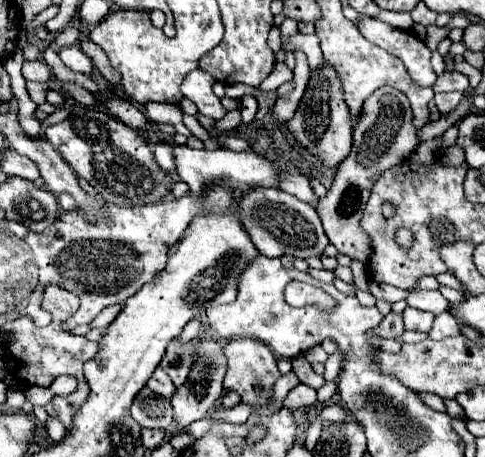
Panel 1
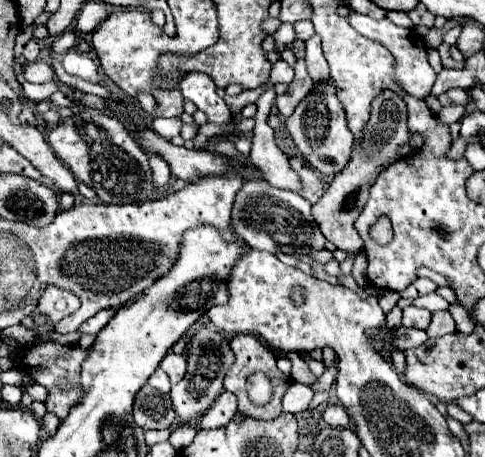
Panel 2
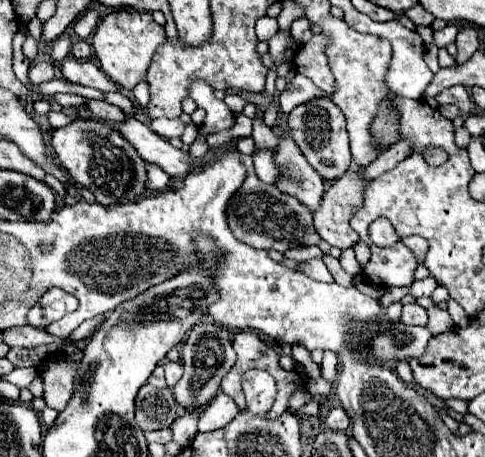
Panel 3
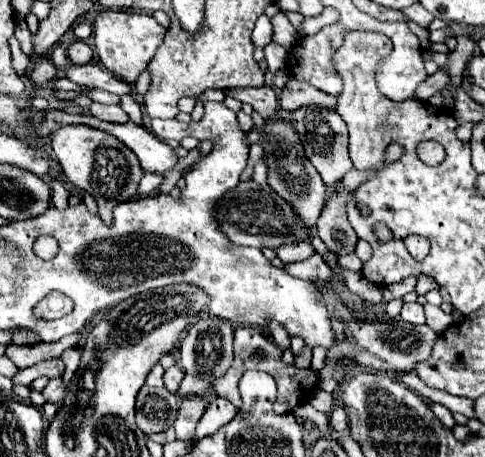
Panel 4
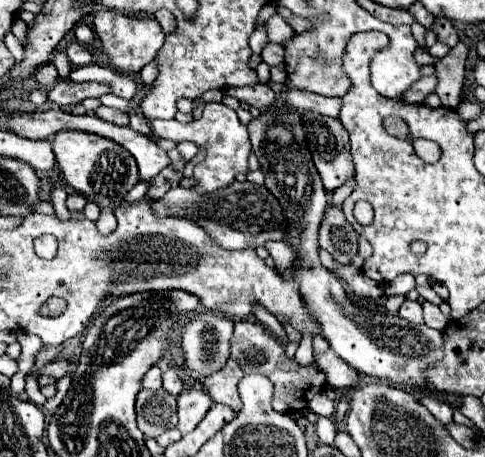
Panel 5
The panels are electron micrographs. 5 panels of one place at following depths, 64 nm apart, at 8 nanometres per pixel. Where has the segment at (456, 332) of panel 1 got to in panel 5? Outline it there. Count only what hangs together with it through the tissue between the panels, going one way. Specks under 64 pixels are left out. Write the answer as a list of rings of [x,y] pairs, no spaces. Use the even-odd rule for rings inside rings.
[[[424,300],[424,302],[422,302],[422,306],[424,306],[424,322],[426,322],[430,328],[444,330],[450,318],[448,318],[448,316],[444,316],[436,304],[430,304],[430,302],[426,302],[426,300]]]

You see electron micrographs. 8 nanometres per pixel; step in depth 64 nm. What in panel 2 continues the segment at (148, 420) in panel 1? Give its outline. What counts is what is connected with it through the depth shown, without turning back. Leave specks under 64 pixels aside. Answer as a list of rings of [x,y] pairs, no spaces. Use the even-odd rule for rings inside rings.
[[[150,384],[142,386],[134,402],[134,422],[142,430],[170,428],[176,420],[172,400],[168,394],[156,392]]]

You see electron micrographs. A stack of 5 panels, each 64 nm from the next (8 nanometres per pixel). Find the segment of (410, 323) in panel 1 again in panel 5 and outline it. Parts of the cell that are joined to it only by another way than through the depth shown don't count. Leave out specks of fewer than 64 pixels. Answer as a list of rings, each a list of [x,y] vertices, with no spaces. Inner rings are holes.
[[[406,300],[406,302],[400,306],[398,314],[400,314],[404,320],[414,322],[414,324],[422,324],[422,322],[424,322],[424,320],[422,320],[422,304],[420,304],[420,302],[414,302],[414,300]]]

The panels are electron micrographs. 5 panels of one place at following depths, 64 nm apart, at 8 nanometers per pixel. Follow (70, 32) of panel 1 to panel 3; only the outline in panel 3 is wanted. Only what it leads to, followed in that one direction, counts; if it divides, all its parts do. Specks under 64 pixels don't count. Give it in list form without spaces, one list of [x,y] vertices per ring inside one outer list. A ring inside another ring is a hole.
[[[66,36],[58,38],[58,40],[54,42],[54,46],[52,46],[52,58],[54,58],[56,62],[62,62],[62,60],[70,54],[70,46],[72,46],[70,38],[66,38]]]

